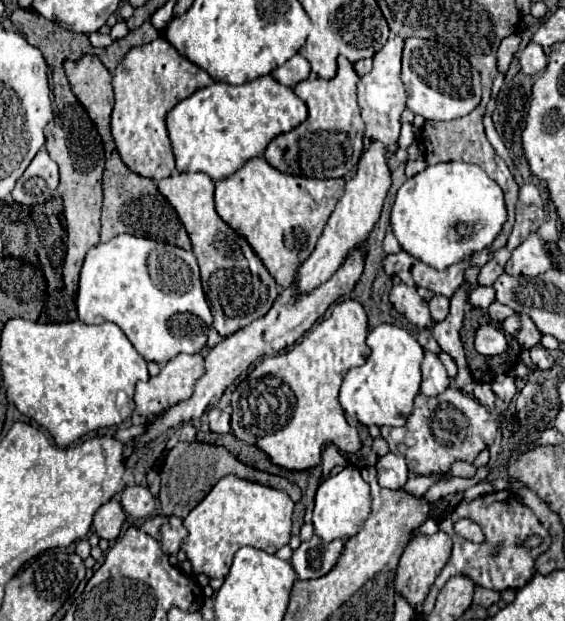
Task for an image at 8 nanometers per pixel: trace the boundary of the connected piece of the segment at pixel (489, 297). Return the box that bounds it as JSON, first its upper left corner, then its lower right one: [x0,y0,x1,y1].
[470,287,494,309]

